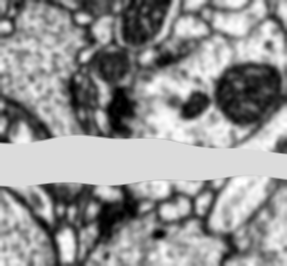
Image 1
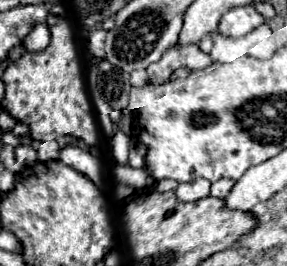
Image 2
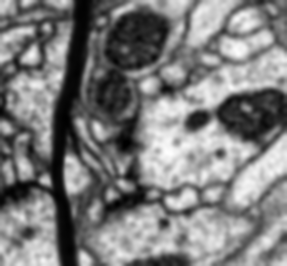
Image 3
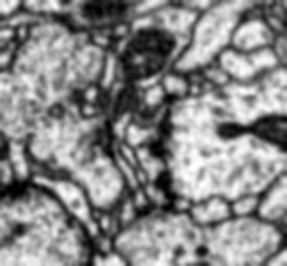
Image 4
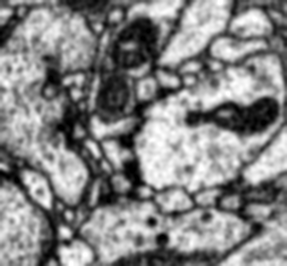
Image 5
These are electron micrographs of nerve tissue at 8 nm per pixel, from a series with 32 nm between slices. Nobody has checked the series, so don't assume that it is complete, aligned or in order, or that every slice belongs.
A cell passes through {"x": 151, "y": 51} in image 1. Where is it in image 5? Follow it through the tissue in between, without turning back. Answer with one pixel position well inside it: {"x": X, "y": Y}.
{"x": 147, "y": 89}

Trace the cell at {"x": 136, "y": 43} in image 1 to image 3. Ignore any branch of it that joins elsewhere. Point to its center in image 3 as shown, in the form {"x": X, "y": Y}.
{"x": 146, "y": 29}

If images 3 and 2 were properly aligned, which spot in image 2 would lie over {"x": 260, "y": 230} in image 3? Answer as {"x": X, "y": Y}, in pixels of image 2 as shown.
{"x": 265, "y": 225}

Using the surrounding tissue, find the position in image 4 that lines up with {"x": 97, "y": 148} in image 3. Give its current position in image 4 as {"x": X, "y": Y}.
{"x": 129, "y": 151}

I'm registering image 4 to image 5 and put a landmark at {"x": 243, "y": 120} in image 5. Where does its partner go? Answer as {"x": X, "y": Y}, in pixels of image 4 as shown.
{"x": 284, "y": 130}

